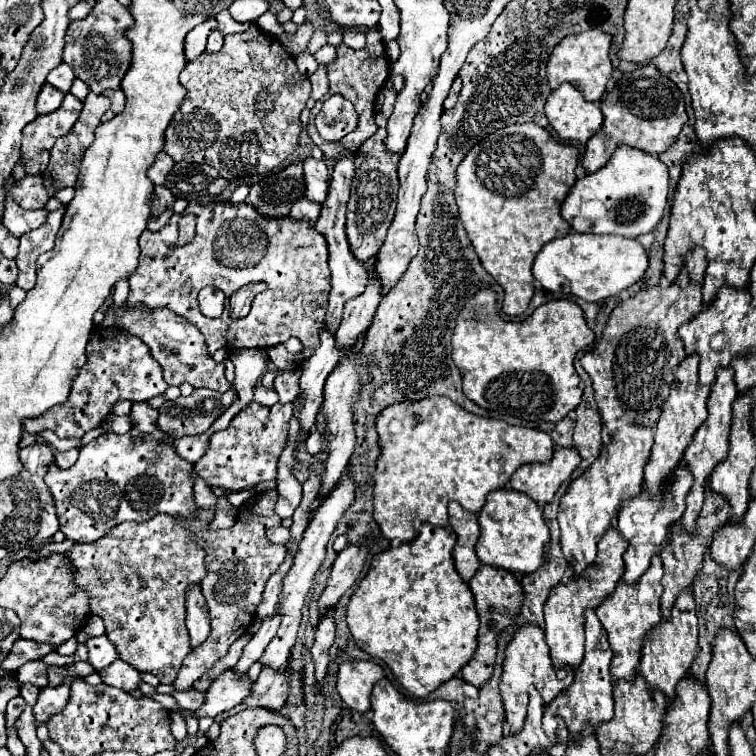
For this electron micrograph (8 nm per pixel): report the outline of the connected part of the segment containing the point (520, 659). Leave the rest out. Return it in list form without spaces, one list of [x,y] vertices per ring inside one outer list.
[[[525,624],[521,626],[507,650],[505,650],[505,662],[503,662],[503,676],[501,676],[501,696],[503,696],[503,704],[505,704],[505,720],[511,728],[511,734],[519,734],[521,726],[525,724],[525,714],[527,714],[527,698],[529,698],[529,686],[535,686],[539,690],[539,694],[543,696],[545,704],[553,702],[555,696],[559,696],[561,692],[565,692],[569,688],[569,684],[573,682],[573,678],[557,678],[557,670],[553,668],[553,662],[549,658],[549,646],[545,642],[543,636],[543,628],[533,626],[533,624]]]

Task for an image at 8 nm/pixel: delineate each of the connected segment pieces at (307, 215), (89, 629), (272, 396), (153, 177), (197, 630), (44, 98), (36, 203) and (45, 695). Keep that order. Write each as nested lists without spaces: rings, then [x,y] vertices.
[[[307,198],[303,200],[297,200],[291,208],[291,218],[293,220],[309,220],[309,222],[317,222],[319,218],[319,212],[321,212],[321,206],[315,204],[315,202],[309,202]]]
[[[91,615],[88,618],[87,624],[85,624],[83,630],[89,637],[97,637],[106,633],[103,620],[96,615]]]
[[[257,384],[253,400],[259,404],[277,404],[277,394],[275,394],[275,390],[267,390],[261,384]]]
[[[159,152],[157,158],[155,158],[155,164],[149,168],[147,176],[149,176],[149,180],[151,180],[153,184],[163,184],[163,182],[165,182],[165,176],[169,174],[169,170],[171,170],[173,166],[175,166],[173,158],[169,158],[169,154],[165,154],[165,152]]]
[[[191,586],[187,592],[187,630],[191,636],[193,650],[197,646],[201,646],[211,632],[209,610],[205,606],[205,598],[203,598],[199,586]]]
[[[45,82],[45,86],[41,88],[39,96],[37,96],[37,114],[49,114],[53,110],[57,110],[63,102],[63,96],[59,90],[53,90],[53,86],[49,86],[49,82]]]
[[[25,176],[23,180],[15,182],[15,200],[25,208],[43,208],[49,200],[49,194],[41,176]]]
[[[61,684],[61,686],[45,686],[39,690],[39,698],[33,706],[33,714],[37,724],[47,722],[53,714],[61,712],[65,708],[65,702],[69,702],[69,686]]]

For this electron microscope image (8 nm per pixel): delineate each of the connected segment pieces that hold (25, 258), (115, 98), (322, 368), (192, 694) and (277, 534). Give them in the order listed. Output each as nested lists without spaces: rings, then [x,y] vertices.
[[[59,208],[55,212],[49,212],[45,224],[37,230],[31,230],[29,234],[21,236],[21,244],[19,244],[19,254],[17,254],[17,268],[19,268],[19,278],[17,278],[17,286],[23,290],[31,290],[35,286],[35,262],[37,258],[53,248],[53,240],[57,236],[57,230],[61,226],[65,208]]]
[[[105,90],[103,94],[111,100],[111,110],[115,114],[119,114],[125,108],[125,94],[121,90]]]
[[[323,326],[321,346],[313,352],[311,358],[307,358],[301,364],[299,386],[301,392],[305,394],[305,406],[299,414],[299,422],[303,426],[301,428],[303,436],[307,436],[315,424],[315,416],[321,410],[321,402],[323,402],[325,378],[337,366],[339,360],[341,360],[341,350],[337,350],[337,338],[331,330],[327,330],[327,326]]]
[[[191,688],[191,690],[187,690],[187,692],[173,692],[173,698],[179,702],[179,706],[181,706],[183,710],[193,712],[193,710],[197,710],[199,706],[203,706],[205,692]]]
[[[283,526],[271,528],[271,530],[267,532],[267,538],[269,538],[273,544],[283,544],[283,546],[287,546],[287,544],[289,544],[289,530],[283,528]]]

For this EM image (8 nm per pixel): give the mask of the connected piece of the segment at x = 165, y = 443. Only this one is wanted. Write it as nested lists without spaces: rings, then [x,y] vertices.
[[[133,402],[131,406],[131,430],[127,434],[107,434],[99,436],[97,440],[89,442],[81,448],[79,460],[69,470],[59,470],[57,466],[51,466],[45,482],[49,486],[49,492],[57,506],[57,518],[61,524],[61,530],[65,538],[75,542],[95,542],[109,534],[117,524],[133,520],[133,522],[147,522],[159,512],[177,516],[177,518],[191,518],[189,514],[197,514],[199,506],[193,500],[193,464],[185,462],[173,446],[175,438],[165,434],[157,426],[157,410],[151,408],[147,402]]]

